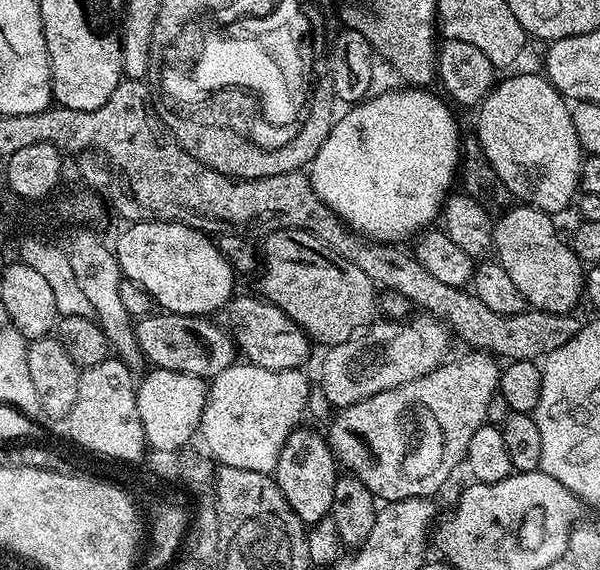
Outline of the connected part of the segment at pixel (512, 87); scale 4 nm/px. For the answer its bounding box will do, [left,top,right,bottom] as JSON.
[475,72,583,214]

